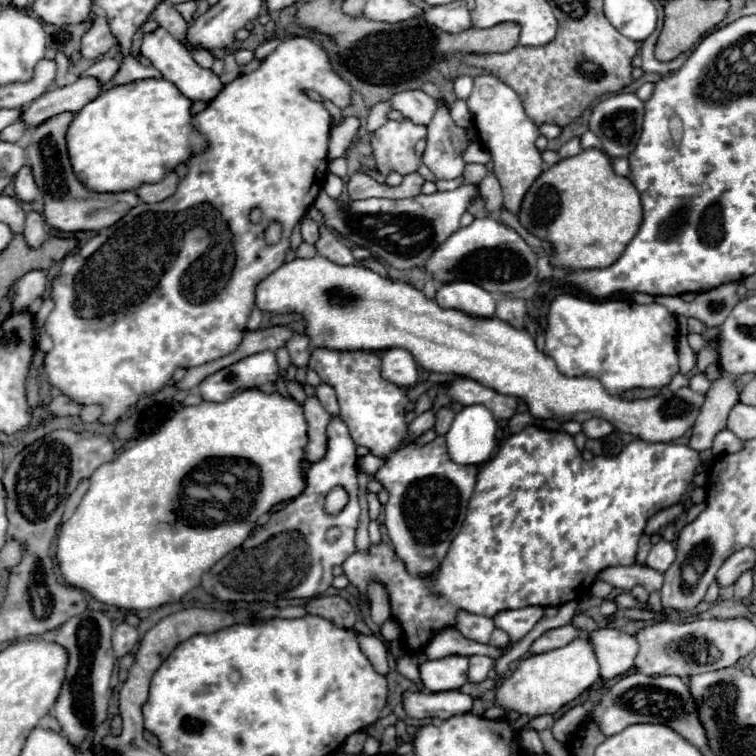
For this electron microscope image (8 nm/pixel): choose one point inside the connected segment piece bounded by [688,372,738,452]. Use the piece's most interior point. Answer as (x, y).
(723, 394)

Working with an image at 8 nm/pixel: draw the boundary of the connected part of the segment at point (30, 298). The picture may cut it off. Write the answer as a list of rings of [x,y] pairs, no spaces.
[[[32,270],[32,272],[28,272],[26,276],[22,276],[22,278],[14,284],[14,288],[12,288],[12,292],[10,292],[10,296],[12,296],[12,300],[14,300],[12,312],[26,310],[26,308],[34,302],[34,298],[38,298],[38,296],[44,294],[44,290],[46,290],[48,284],[50,284],[50,280],[48,280],[46,270]]]

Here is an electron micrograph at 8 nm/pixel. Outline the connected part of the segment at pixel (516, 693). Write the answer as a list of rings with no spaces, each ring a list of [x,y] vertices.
[[[580,636],[570,644],[556,648],[552,652],[542,652],[522,658],[516,670],[508,678],[504,678],[500,686],[496,686],[494,706],[500,706],[504,710],[514,710],[530,718],[542,714],[556,714],[562,706],[566,706],[582,692],[586,692],[596,682],[596,678],[600,678],[600,670],[594,650],[586,640],[586,636]]]

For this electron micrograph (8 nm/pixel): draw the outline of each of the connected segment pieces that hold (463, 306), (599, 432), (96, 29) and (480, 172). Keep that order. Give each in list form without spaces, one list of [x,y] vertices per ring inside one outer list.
[[[454,280],[452,284],[440,284],[436,302],[442,308],[458,308],[474,316],[492,316],[496,300],[490,292],[468,280]]]
[[[590,418],[582,424],[582,432],[586,434],[586,438],[604,438],[604,436],[612,434],[614,428],[612,428],[612,424],[608,424],[602,418]]]
[[[96,16],[92,20],[92,28],[82,38],[82,50],[80,52],[84,58],[100,58],[112,48],[112,44],[116,44],[116,38],[112,36],[106,18]]]
[[[466,164],[466,170],[464,170],[464,182],[478,184],[486,174],[488,174],[488,168],[486,168],[484,164]]]

